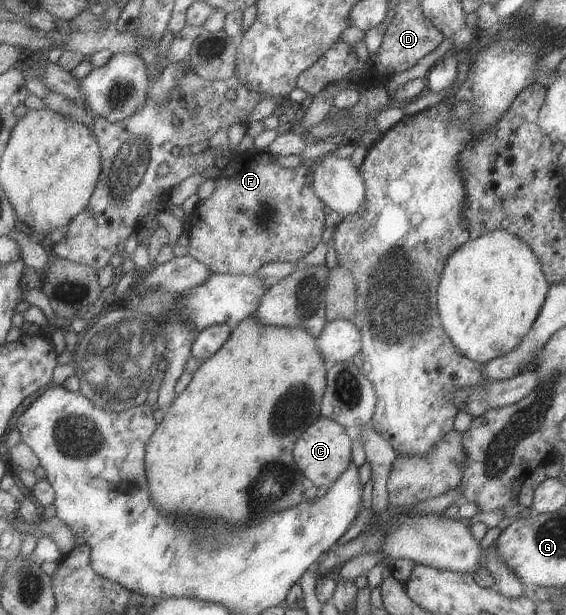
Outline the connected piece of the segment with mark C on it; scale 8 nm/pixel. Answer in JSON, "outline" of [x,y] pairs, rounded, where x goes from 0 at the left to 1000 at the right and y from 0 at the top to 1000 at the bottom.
{"outline":[[[565,676],[521,715],[516,741],[542,787],[555,789],[562,802],[576,795],[602,772],[620,750],[620,712],[608,694],[587,681]]]}

